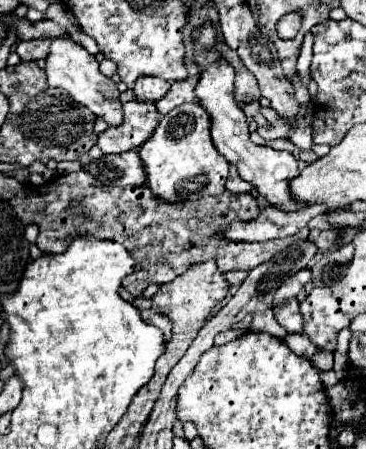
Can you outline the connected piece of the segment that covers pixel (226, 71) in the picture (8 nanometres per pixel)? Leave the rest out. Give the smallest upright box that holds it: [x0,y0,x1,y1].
[192,23,300,211]

